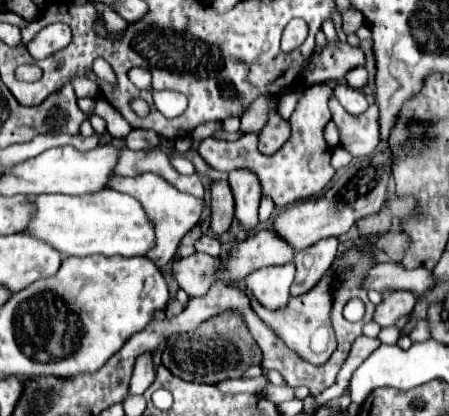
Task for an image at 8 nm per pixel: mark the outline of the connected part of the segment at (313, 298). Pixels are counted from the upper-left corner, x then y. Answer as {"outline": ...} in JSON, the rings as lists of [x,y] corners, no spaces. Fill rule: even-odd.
{"outline":[[[329,268],[325,276],[319,280],[319,284],[315,284],[315,288],[311,288],[309,292],[297,298],[291,298],[289,304],[279,312],[267,312],[267,308],[255,304],[255,300],[251,300],[251,308],[299,358],[307,360],[313,366],[319,366],[327,362],[337,348],[335,332],[331,328],[331,318],[329,318],[333,308],[333,292],[335,292],[335,270]]]}

